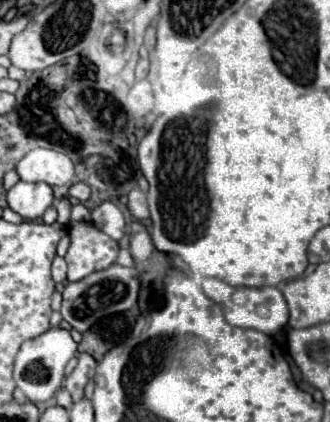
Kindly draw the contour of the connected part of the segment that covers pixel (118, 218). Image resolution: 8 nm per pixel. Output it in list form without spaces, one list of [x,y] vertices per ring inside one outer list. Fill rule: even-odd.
[[[104,201],[100,207],[96,207],[92,211],[92,223],[104,231],[106,235],[110,235],[112,239],[120,241],[124,231],[126,231],[126,219],[124,213],[118,205],[114,205],[112,201]]]

